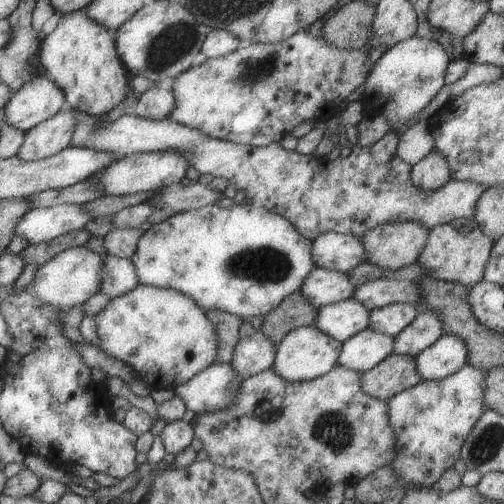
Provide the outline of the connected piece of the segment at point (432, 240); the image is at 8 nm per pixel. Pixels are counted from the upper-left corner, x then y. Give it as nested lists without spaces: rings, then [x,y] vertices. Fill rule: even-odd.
[[[474,217],[458,218],[450,224],[435,226],[429,231],[426,246],[418,257],[418,264],[424,268],[424,272],[427,272],[434,280],[458,282],[466,286],[468,290],[483,281],[486,263],[495,242],[482,232],[480,224],[474,220]]]

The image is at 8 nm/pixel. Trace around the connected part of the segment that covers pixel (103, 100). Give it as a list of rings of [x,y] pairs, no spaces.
[[[84,8],[63,14],[55,30],[45,36],[40,45],[40,62],[42,62],[47,76],[64,92],[67,107],[75,109],[77,113],[86,113],[95,117],[104,116],[108,112],[112,112],[119,104],[123,104],[129,97],[131,78],[118,56],[114,32],[115,29],[108,30],[102,24],[88,18]]]

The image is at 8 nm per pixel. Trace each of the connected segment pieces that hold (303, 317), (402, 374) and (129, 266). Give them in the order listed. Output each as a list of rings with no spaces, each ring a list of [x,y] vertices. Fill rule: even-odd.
[[[302,291],[293,292],[264,316],[260,332],[277,345],[291,330],[298,327],[315,326],[318,309],[314,308]]]
[[[392,353],[368,372],[361,373],[362,392],[386,402],[398,392],[416,386],[422,378],[416,372],[416,361],[411,356]]]
[[[104,255],[104,266],[102,266],[102,294],[109,298],[116,298],[120,294],[126,294],[138,285],[138,274],[136,267],[130,259],[121,259],[114,255]]]

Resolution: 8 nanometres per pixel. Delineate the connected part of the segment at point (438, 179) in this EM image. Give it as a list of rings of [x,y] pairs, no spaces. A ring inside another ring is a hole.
[[[432,151],[426,158],[410,168],[410,180],[414,186],[436,192],[450,180],[448,162],[440,152]]]

